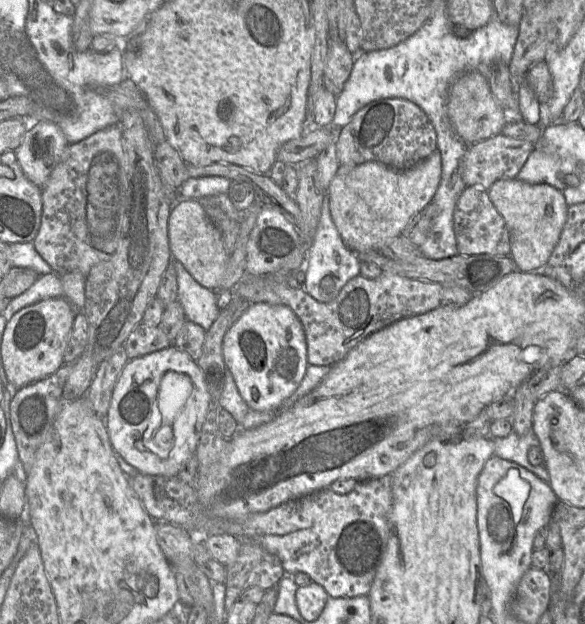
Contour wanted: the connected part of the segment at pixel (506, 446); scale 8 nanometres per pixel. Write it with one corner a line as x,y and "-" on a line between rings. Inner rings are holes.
533,430
526,435
519,436
511,432
507,437
494,438
494,455
517,463
533,473
542,481
549,483
549,474
545,466
533,466
528,461
528,451
533,447
540,448
540,442

